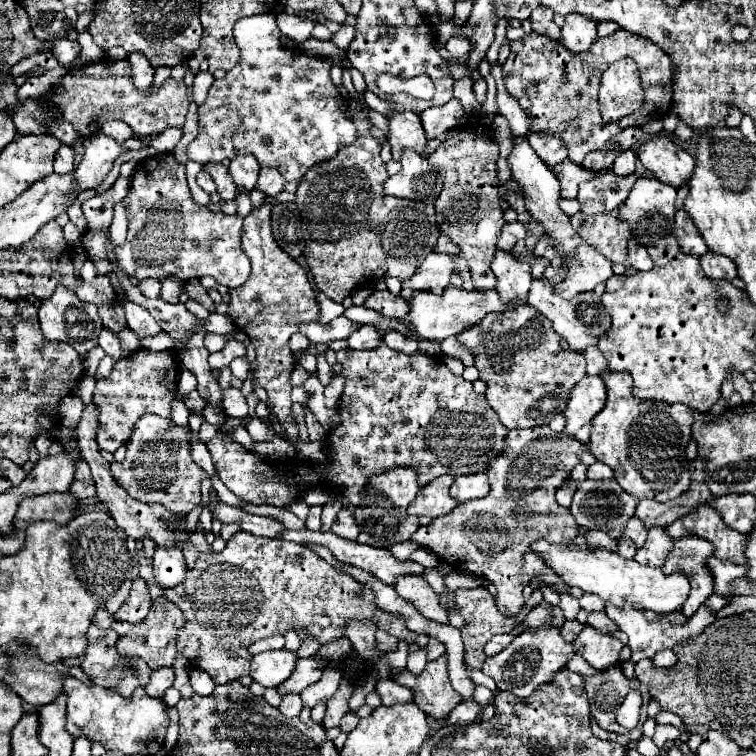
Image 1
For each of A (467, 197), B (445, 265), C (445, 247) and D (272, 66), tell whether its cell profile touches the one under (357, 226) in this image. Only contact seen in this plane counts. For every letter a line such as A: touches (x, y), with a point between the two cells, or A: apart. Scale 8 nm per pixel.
A: touches (435, 219)
B: touches (418, 265)
C: touches (436, 242)
D: touches (337, 150)

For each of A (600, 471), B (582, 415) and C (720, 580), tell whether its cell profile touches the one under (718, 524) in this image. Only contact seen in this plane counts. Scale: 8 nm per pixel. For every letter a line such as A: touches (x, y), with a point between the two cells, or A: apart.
A: apart
B: apart
C: touches (728, 561)

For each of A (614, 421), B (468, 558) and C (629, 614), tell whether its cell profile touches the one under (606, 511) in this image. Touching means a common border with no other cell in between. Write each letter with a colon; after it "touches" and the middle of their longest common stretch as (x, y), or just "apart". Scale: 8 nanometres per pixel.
A: touches (624, 489)
B: touches (573, 516)
C: apart

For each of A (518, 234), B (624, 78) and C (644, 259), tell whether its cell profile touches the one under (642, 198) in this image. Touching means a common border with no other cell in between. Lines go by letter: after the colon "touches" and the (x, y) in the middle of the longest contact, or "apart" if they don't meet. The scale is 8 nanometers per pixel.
A: apart
B: apart
C: touches (638, 241)

